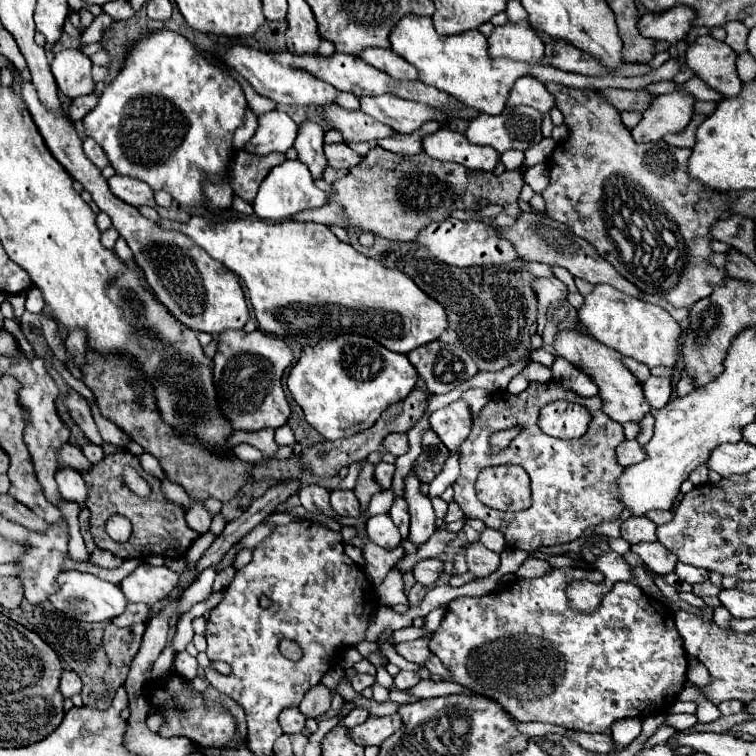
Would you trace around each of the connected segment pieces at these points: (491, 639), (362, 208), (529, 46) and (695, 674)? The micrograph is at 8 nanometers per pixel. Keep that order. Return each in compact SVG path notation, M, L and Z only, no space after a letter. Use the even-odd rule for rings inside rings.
M571 567L571 569L553 569L547 575L539 577L539 579L519 579L519 581L511 581L507 583L507 587L491 593L491 595L483 595L483 597L457 597L447 605L447 613L439 625L439 629L433 633L431 641L429 641L429 649L431 653L435 653L441 663L447 667L451 681L459 683L463 687L467 687L469 691L495 699L509 715L513 715L517 721L539 721L539 723L555 723L555 725L563 725L567 729L577 729L577 731L585 731L585 733L605 733L611 735L611 725L619 719L627 719L627 717L649 717L649 715L667 715L677 699L677 695L683 689L685 683L685 671L687 671L687 663L685 663L685 649L683 649L683 639L679 635L679 631L675 629L675 615L673 611L661 603L661 601L653 601L649 595L645 595L637 585L633 583L625 583L619 581L613 585L613 589L603 597L599 609L595 609L593 613L577 613L569 607L565 589L571 581L579 581L579 579L587 579L593 583L601 583L605 577L601 571L597 569L581 569L581 567Z
M373 147L363 163L355 165L349 175L333 183L337 193L329 199L345 207L349 231L361 229L391 241L413 241L415 233L425 229L431 221L445 221L455 209L479 209L481 199L489 205L503 207L499 217L493 219L493 227L511 227L521 213L517 197L523 185L521 169L501 173L497 183L497 175L491 171L477 171L471 175L463 165L443 163L427 157L427 153L407 157Z
M507 21L505 25L495 27L489 35L489 53L493 57L511 57L515 61L529 61L537 65L543 57L543 47L541 37L527 21Z
M697 663L697 665L689 667L689 671L687 671L687 681L693 683L693 685L697 685L697 687L707 685L707 683L709 683L709 671L707 671L707 667L705 667L703 663Z

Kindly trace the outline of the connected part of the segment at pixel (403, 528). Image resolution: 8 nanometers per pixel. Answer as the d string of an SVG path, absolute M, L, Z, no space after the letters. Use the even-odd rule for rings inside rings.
M395 499L389 515L391 515L393 523L397 525L397 529L401 531L401 537L407 539L407 533L409 533L409 509L407 509L407 501L405 499Z

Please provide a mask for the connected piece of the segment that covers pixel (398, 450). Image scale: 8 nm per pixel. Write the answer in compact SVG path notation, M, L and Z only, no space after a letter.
M389 433L385 439L383 439L383 445L385 449L399 457L399 455L405 455L409 451L409 441L407 441L407 433Z

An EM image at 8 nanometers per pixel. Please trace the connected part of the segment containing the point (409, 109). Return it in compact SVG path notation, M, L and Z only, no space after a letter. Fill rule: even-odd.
M395 95L361 97L361 111L403 135L413 133L429 119L447 121L445 113L439 113L439 111L435 111L427 105L421 105L421 103L415 103L415 101L399 99Z

